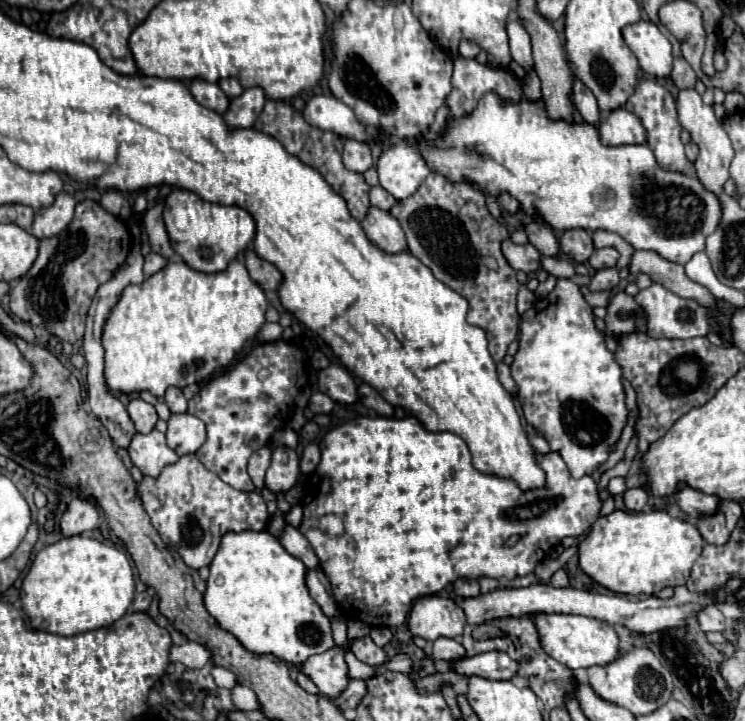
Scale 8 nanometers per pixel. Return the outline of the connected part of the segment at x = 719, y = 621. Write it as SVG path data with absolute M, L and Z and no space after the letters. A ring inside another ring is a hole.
M708 605L708 609L704 609L704 613L696 615L696 619L698 619L700 629L704 633L708 633L708 631L724 631L726 629L724 615L714 605Z

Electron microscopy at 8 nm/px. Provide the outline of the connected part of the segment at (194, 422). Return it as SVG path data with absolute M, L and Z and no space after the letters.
M174 413L168 419L168 447L178 455L196 453L206 441L206 425L190 413Z

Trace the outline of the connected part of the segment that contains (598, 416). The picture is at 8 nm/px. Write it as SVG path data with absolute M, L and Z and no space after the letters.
M558 279L556 289L520 317L520 343L512 363L512 377L518 385L518 401L526 421L546 437L552 451L558 451L572 477L590 475L608 459L608 445L618 443L628 419L622 369L608 351L604 337L594 327L592 307L584 301L580 287L570 279Z

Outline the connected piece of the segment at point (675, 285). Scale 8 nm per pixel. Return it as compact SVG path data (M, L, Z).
M634 251L632 261L630 261L630 273L646 273L652 277L654 283L664 285L672 293L686 297L686 299L696 299L704 307L714 307L716 297L702 285L694 283L692 279L686 277L684 267L672 261L662 259L654 251Z

